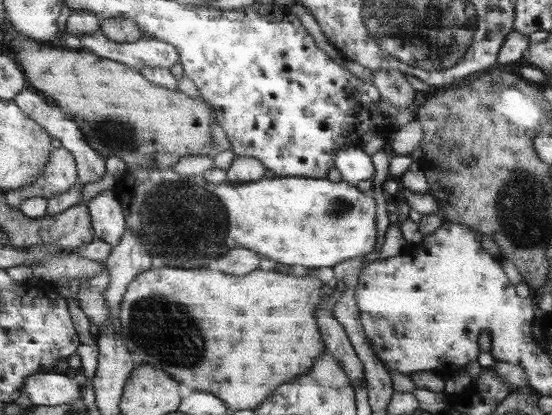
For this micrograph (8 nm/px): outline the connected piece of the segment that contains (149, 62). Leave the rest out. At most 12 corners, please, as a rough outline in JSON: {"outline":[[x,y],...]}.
{"outline":[[100,30],[82,35],[82,49],[138,71],[172,69],[171,43],[142,37],[118,43]]}

